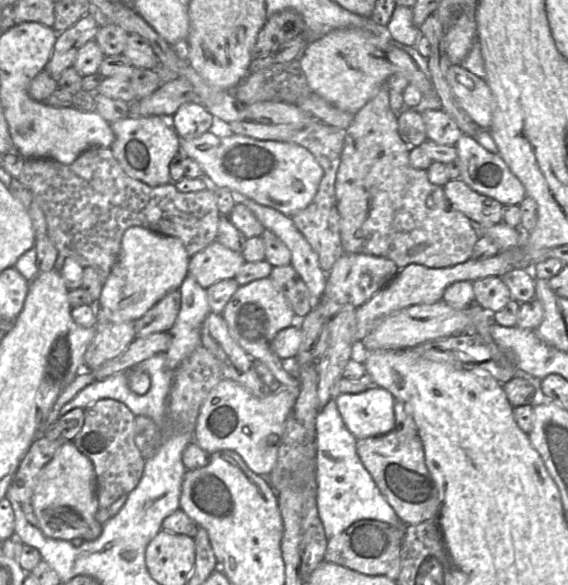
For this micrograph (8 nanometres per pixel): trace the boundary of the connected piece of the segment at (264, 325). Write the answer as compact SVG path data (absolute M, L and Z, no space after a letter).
M269 277L239 286L225 306L222 316L231 336L253 360L264 363L283 386L299 387L299 379L285 370L282 359L272 348L277 333L294 325L298 321L297 316Z

